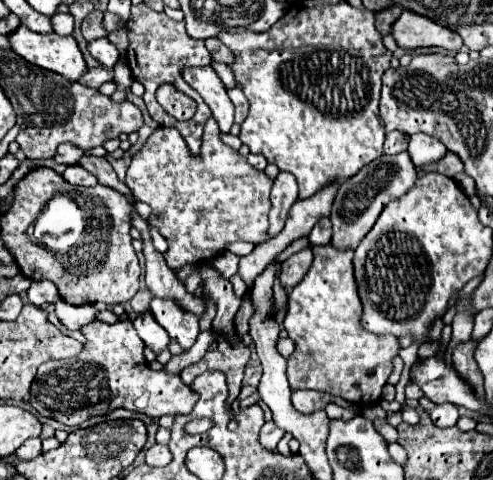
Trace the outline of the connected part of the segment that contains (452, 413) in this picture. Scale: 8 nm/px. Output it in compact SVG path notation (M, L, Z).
M421 398L419 404L429 412L431 420L441 426L441 428L447 428L447 426L455 426L455 422L459 420L459 408L453 406L453 404L435 404L431 402L429 398Z

